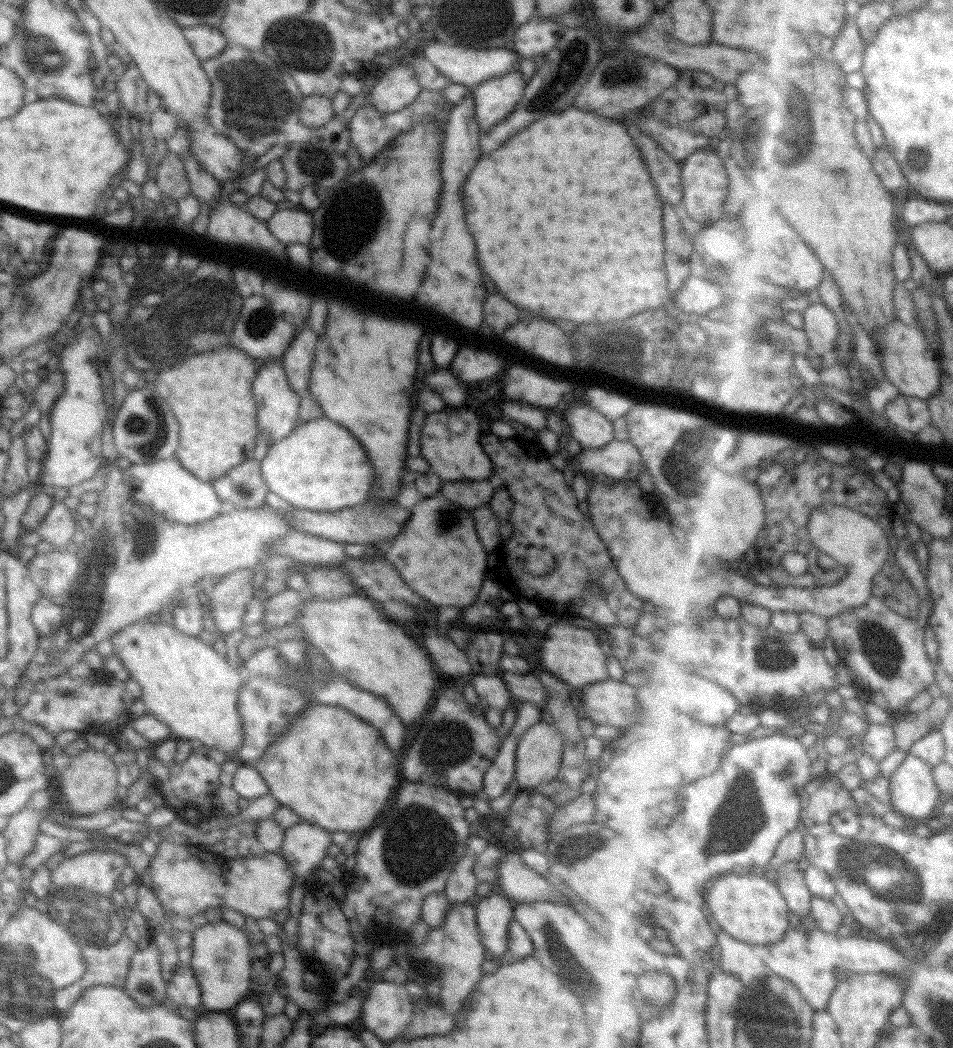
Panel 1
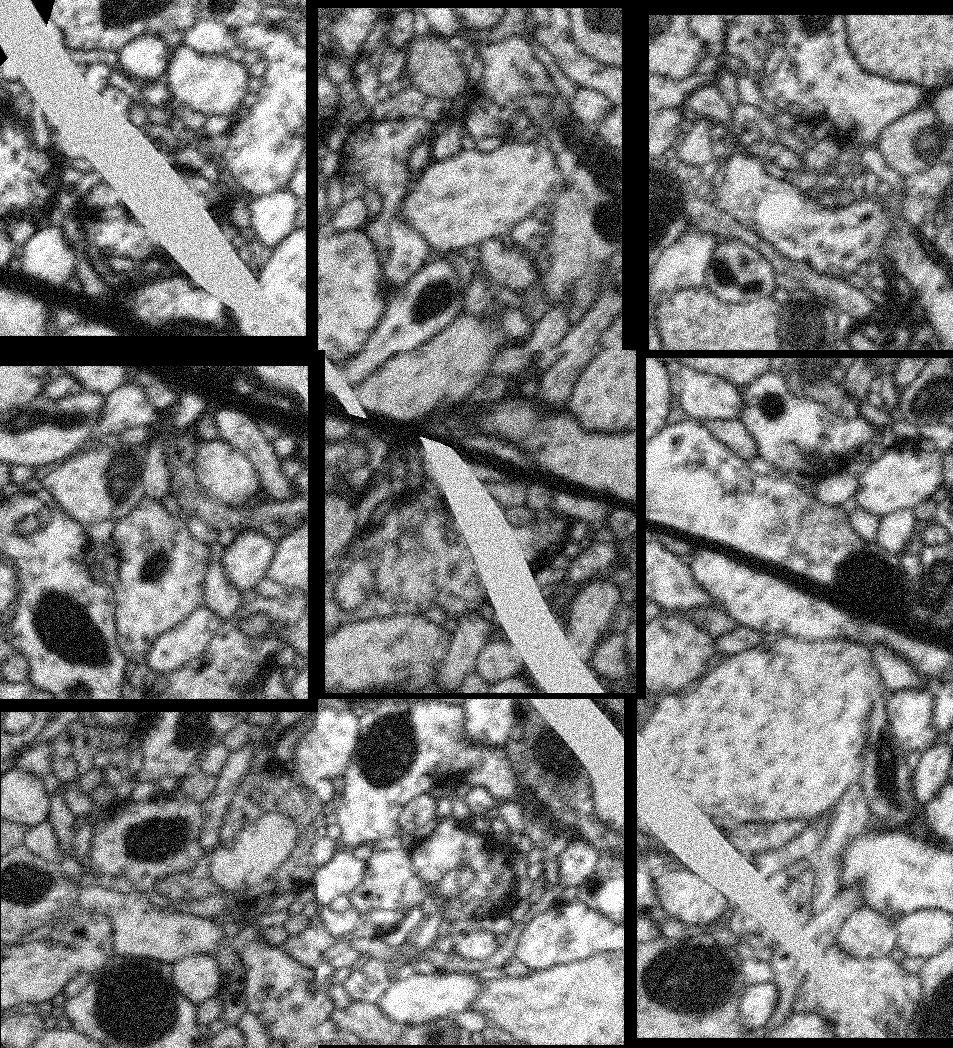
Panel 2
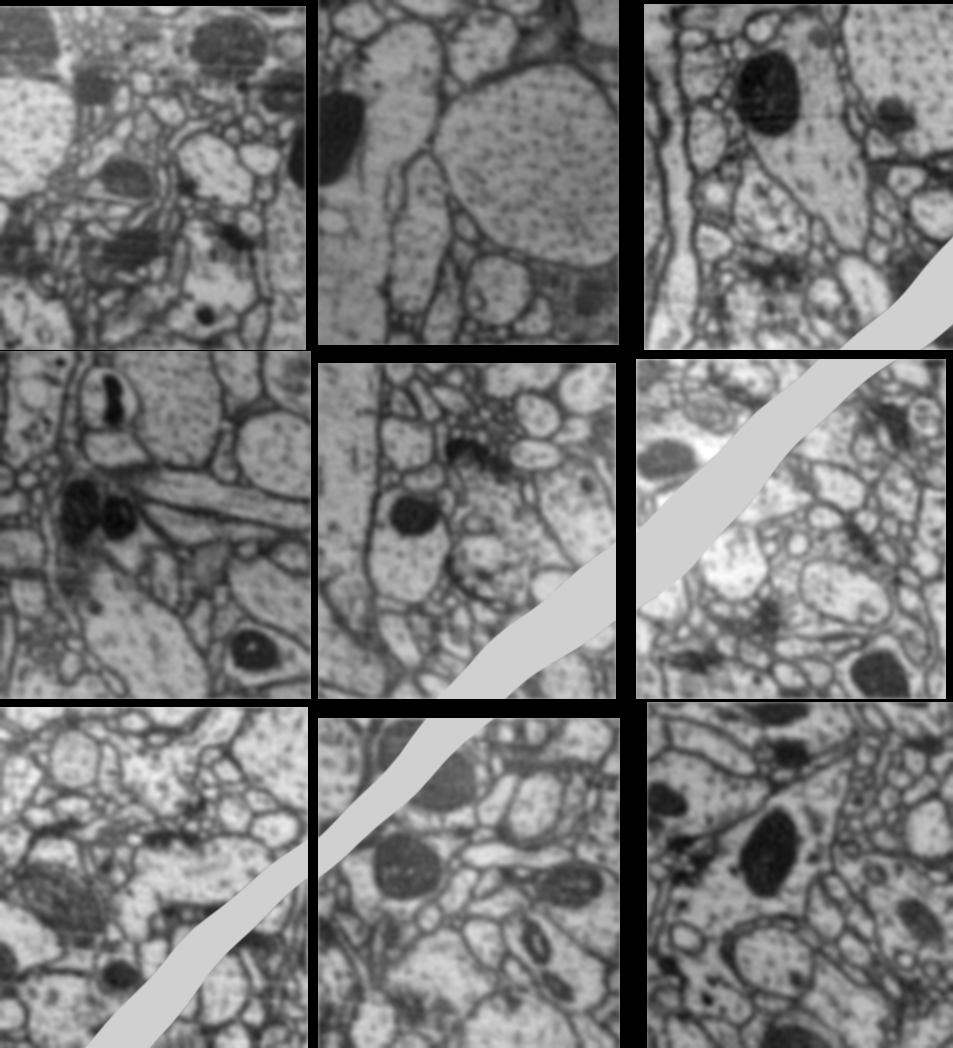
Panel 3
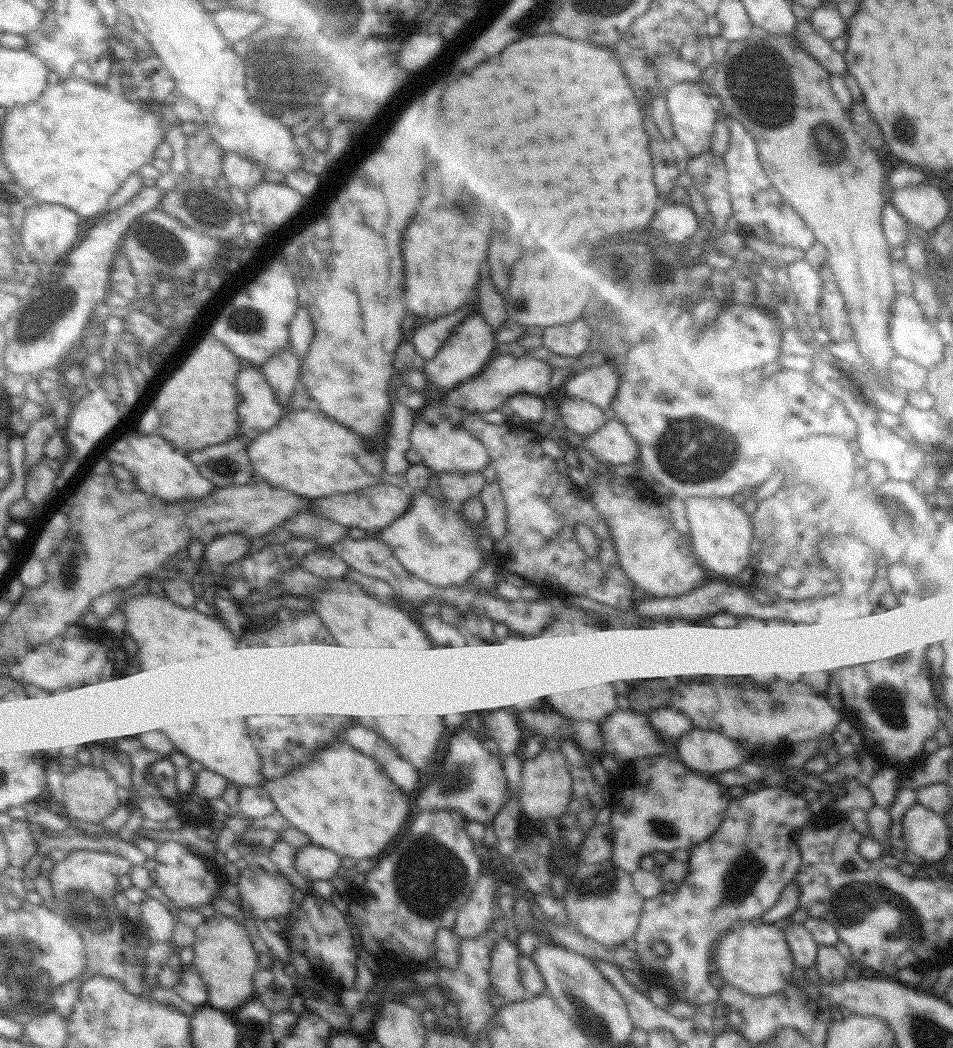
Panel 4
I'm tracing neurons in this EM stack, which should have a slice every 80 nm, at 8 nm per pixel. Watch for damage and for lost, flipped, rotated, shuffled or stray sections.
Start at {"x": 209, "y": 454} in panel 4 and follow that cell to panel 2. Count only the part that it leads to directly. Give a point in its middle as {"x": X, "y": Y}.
{"x": 616, "y": 337}

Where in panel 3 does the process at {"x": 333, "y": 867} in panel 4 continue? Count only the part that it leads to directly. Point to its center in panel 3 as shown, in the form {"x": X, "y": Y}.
{"x": 279, "y": 829}

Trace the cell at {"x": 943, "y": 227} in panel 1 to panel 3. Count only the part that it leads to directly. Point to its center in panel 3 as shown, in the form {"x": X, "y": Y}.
{"x": 935, "y": 214}

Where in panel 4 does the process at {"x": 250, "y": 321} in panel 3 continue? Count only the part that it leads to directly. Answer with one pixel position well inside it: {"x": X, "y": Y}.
{"x": 283, "y": 371}

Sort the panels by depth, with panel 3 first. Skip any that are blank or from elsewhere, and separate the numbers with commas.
3, 2, 1, 4

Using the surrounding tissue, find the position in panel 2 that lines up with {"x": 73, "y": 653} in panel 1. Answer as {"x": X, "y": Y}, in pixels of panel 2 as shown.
{"x": 545, "y": 112}

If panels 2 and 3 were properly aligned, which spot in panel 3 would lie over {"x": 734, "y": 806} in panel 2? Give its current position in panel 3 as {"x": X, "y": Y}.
{"x": 648, "y": 163}

